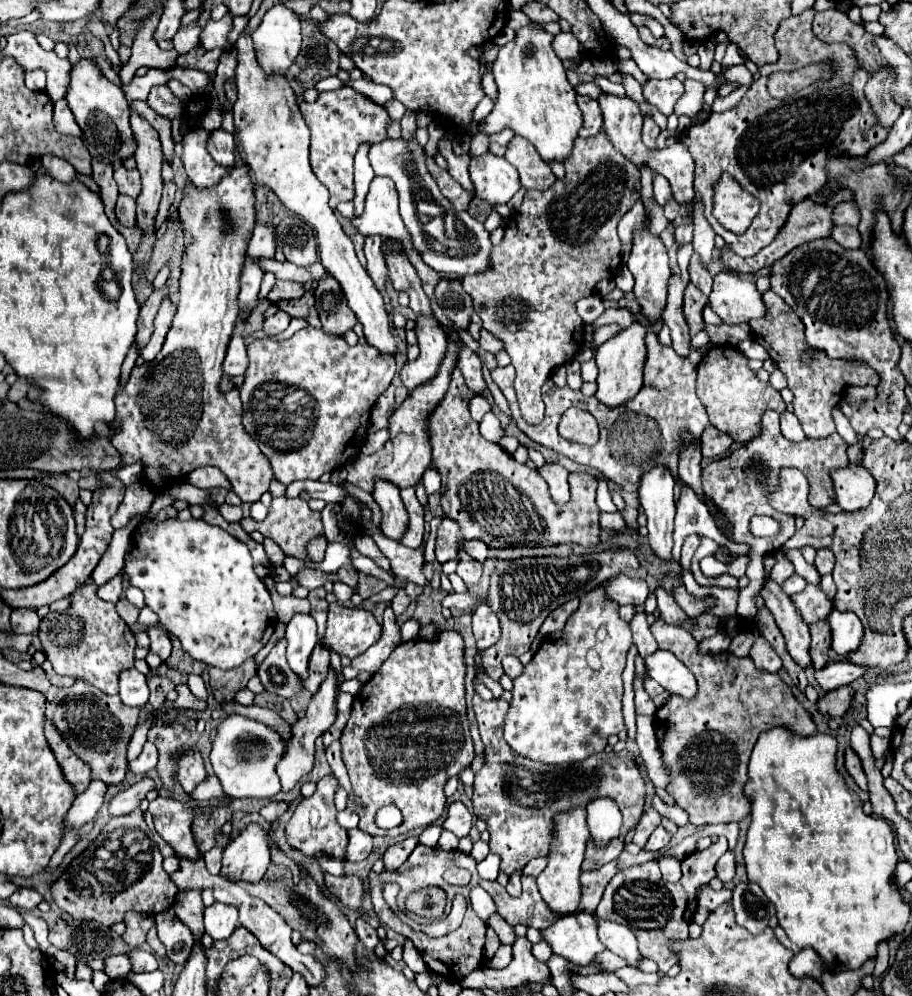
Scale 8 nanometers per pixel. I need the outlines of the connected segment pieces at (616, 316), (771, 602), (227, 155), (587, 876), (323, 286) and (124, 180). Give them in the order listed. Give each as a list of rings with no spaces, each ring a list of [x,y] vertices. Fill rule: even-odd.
[[[606,308],[590,326],[598,330],[608,324],[618,324],[620,328],[628,328],[634,324],[634,314],[628,308]]]
[[[770,578],[764,580],[762,590],[760,590],[766,608],[772,612],[778,628],[784,634],[786,646],[790,656],[802,666],[808,668],[812,662],[808,648],[810,648],[810,632],[808,632],[808,624],[800,618],[800,614],[796,614],[794,604],[790,602],[790,596],[786,596],[780,586],[776,582],[772,582]]]
[[[214,130],[212,138],[208,140],[208,152],[222,166],[226,166],[226,168],[236,166],[236,142],[230,132]]]
[[[612,860],[608,864],[604,864],[598,874],[592,872],[582,872],[580,874],[580,886],[582,886],[582,898],[580,898],[580,906],[576,908],[576,912],[580,910],[590,910],[596,912],[596,906],[604,894],[606,884],[612,880],[612,876],[618,872],[618,860]]]
[[[328,272],[318,282],[314,296],[316,296],[316,310],[320,314],[324,332],[342,336],[344,332],[354,328],[356,316],[344,302],[344,292],[340,290],[340,282],[336,282]]]
[[[118,166],[114,170],[114,178],[116,178],[116,184],[120,188],[120,194],[130,196],[130,198],[136,198],[140,194],[140,174],[138,174],[138,170],[126,170],[124,166]]]

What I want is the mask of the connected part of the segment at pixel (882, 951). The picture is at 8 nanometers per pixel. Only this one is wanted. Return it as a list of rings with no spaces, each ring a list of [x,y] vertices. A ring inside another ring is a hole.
[[[880,942],[880,946],[878,946],[878,954],[876,954],[876,968],[874,968],[874,978],[876,976],[882,976],[884,972],[886,972],[886,968],[888,968],[888,944],[884,944],[884,942]]]

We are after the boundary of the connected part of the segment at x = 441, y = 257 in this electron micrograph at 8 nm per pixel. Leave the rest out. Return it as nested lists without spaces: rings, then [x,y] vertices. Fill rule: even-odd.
[[[416,136],[410,140],[386,138],[384,142],[372,144],[370,164],[376,176],[388,176],[396,184],[400,196],[400,216],[412,236],[414,248],[430,268],[452,274],[456,278],[488,270],[488,258],[492,252],[488,230],[468,212],[456,212],[450,200],[442,196],[426,168],[426,152],[418,144]]]

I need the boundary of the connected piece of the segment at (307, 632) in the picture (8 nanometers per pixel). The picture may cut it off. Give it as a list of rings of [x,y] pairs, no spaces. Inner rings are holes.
[[[294,614],[294,618],[286,626],[286,640],[288,640],[288,650],[286,658],[292,668],[292,672],[306,682],[308,680],[308,660],[318,644],[316,636],[316,622],[310,614]]]

